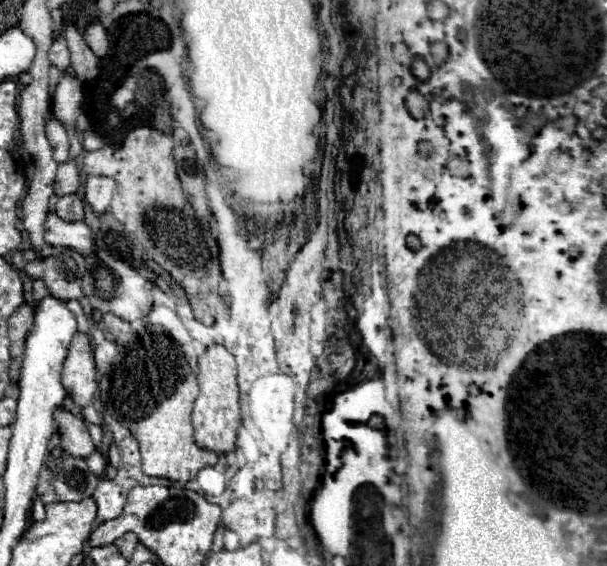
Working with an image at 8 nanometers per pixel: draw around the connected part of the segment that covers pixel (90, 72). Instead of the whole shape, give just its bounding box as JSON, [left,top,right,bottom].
[65,24,99,82]

